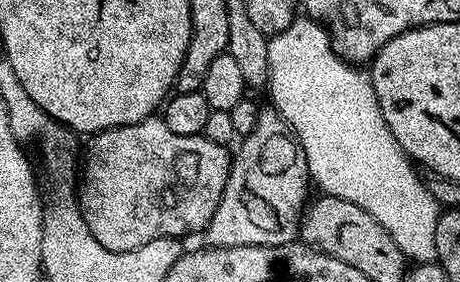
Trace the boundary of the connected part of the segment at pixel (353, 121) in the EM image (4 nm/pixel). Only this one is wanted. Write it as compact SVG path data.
M308 18L293 20L287 30L269 37L267 62L268 103L297 135L307 158L310 181L316 187L318 184L324 195L355 202L359 210L367 210L367 214L371 214L371 218L375 218L375 222L379 222L379 226L383 226L383 230L395 238L395 246L403 250L406 261L414 265L434 263L437 258L435 222L441 216L442 205L437 203L431 190L427 190L414 161L399 146L395 134L391 134L383 118L383 110L379 110L370 73L344 60L333 48L333 39L327 29L317 20Z

